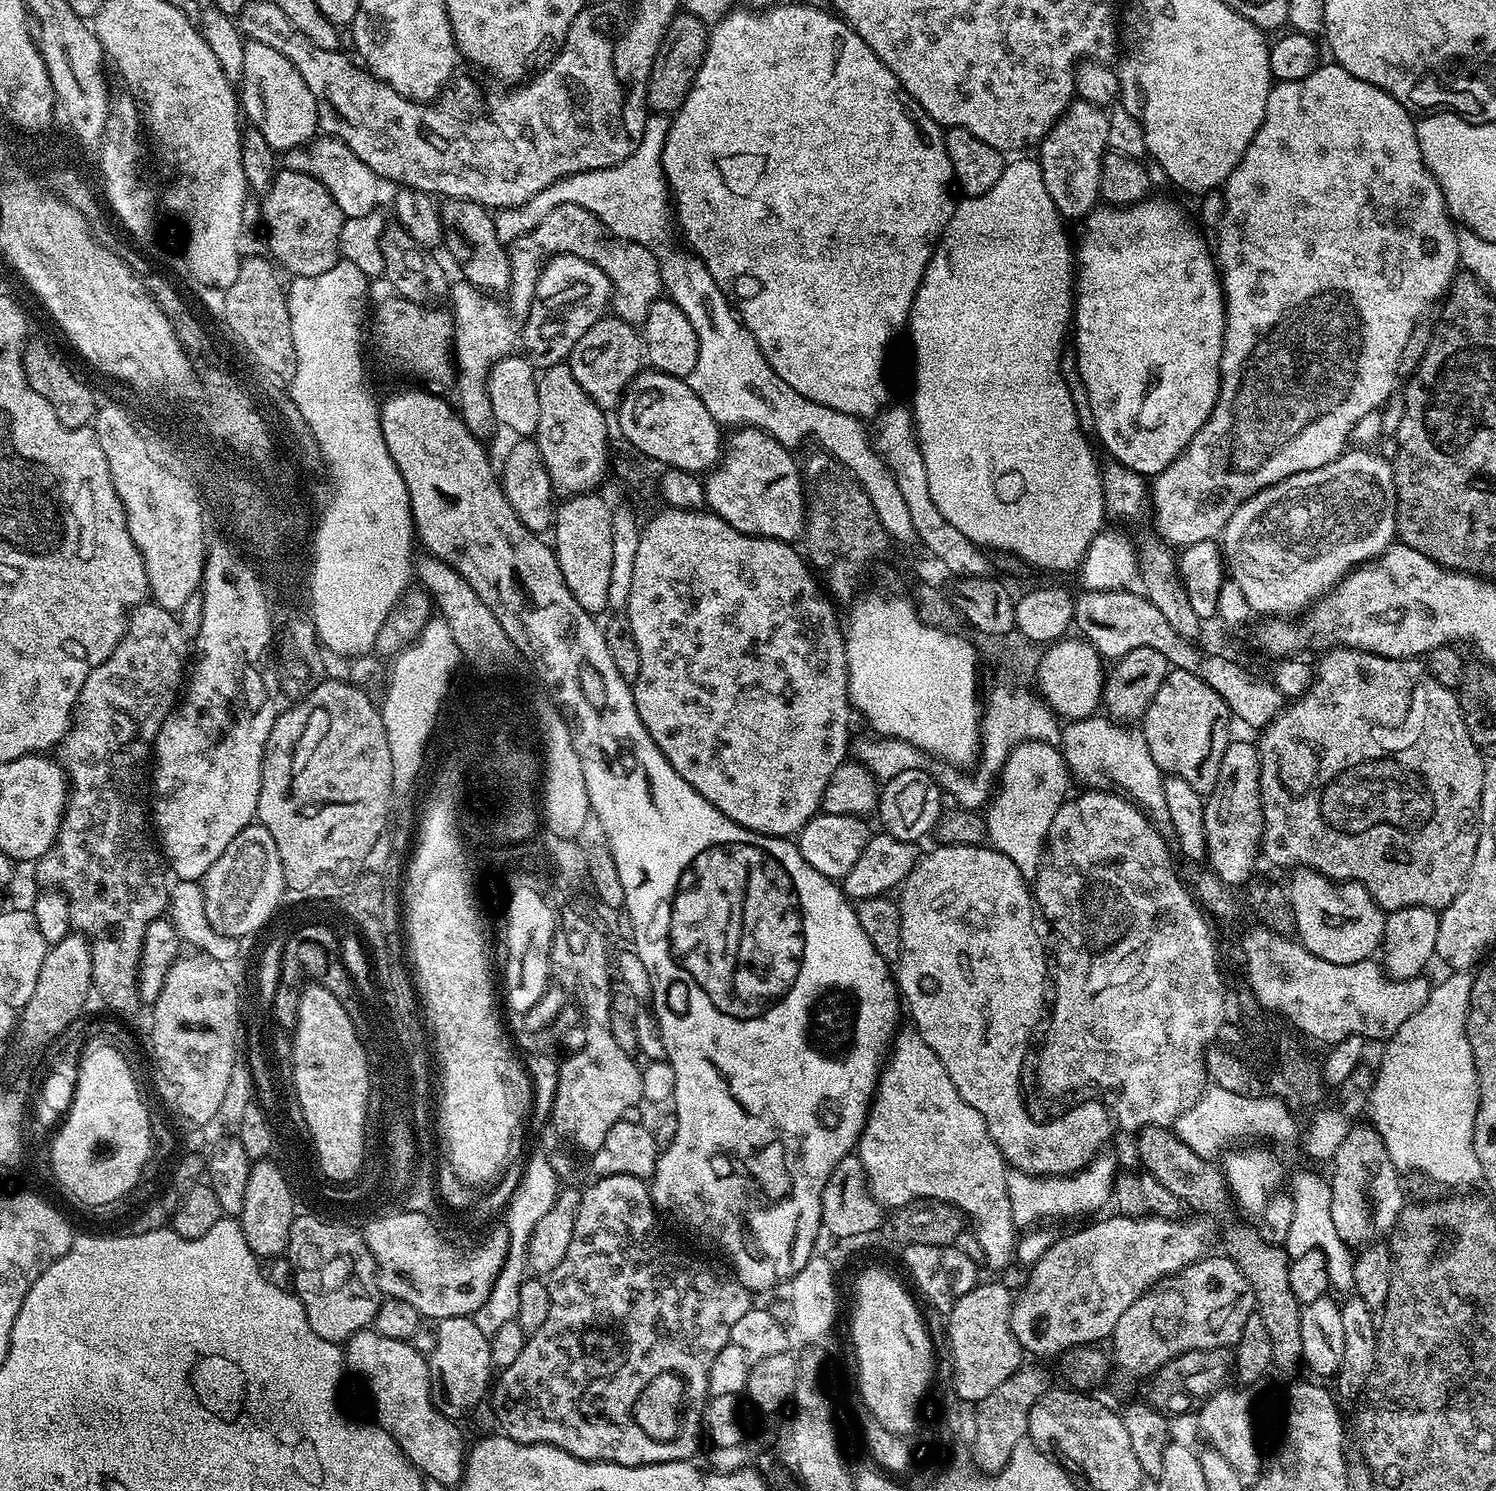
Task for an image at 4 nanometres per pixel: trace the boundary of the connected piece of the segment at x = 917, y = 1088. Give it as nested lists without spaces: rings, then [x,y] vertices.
[[[901,1027],[895,1033],[890,1055],[883,1065],[876,1094],[868,1109],[868,1120],[860,1132],[858,1155],[868,1188],[873,1198],[888,1210],[916,1199],[938,1199],[952,1204],[967,1217],[971,1226],[976,1227],[976,1240],[984,1251],[985,1262],[992,1268],[1004,1268],[1013,1263],[1018,1239],[1018,1229],[1010,1210],[1010,1194],[1006,1190],[1009,1165],[994,1138],[990,1138],[982,1114],[958,1094],[954,1082],[950,1082],[950,1074],[946,1074],[946,1066],[942,1066],[934,1050],[926,1046],[915,1027],[907,1027]]]

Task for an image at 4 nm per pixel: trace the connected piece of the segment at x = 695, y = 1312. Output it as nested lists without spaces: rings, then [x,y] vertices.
[[[626,1174],[602,1176],[593,1181],[588,1189],[583,1189],[578,1206],[578,1222],[574,1226],[574,1238],[570,1238],[570,1250],[566,1250],[566,1258],[562,1258],[562,1262],[558,1262],[558,1266],[550,1273],[549,1313],[546,1315],[546,1322],[542,1323],[536,1333],[525,1339],[524,1349],[522,1354],[518,1354],[518,1359],[510,1362],[510,1366],[506,1366],[495,1377],[490,1400],[492,1396],[492,1408],[496,1411],[497,1422],[500,1423],[499,1431],[519,1444],[549,1444],[566,1450],[566,1454],[574,1454],[574,1458],[579,1460],[591,1460],[601,1464],[621,1464],[637,1468],[643,1464],[691,1461],[700,1444],[700,1436],[702,1440],[702,1432],[699,1427],[680,1428],[688,1416],[684,1409],[684,1388],[680,1384],[666,1385],[664,1392],[668,1395],[668,1400],[664,1400],[659,1386],[652,1383],[659,1376],[703,1381],[706,1376],[704,1363],[714,1359],[718,1350],[730,1343],[734,1322],[738,1322],[738,1318],[742,1318],[742,1314],[746,1314],[746,1310],[753,1307],[753,1293],[735,1278],[723,1280],[722,1277],[715,1276],[702,1261],[671,1248],[660,1237],[660,1224],[656,1221],[658,1209],[652,1203],[652,1193],[645,1181]]]

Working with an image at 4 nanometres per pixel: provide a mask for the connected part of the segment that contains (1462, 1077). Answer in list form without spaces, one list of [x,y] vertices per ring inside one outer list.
[[[1456,970],[1440,985],[1429,991],[1426,1002],[1410,1018],[1405,1017],[1392,1031],[1383,1035],[1372,1035],[1365,1032],[1348,1032],[1336,1037],[1329,1043],[1310,1042],[1304,1048],[1311,1068],[1324,1069],[1330,1063],[1332,1054],[1338,1046],[1358,1038],[1360,1052],[1346,1072],[1346,1079],[1351,1081],[1359,1075],[1364,1065],[1372,1063],[1372,1097],[1366,1100],[1366,1108],[1372,1111],[1371,1127],[1382,1138],[1388,1151],[1388,1159],[1393,1165],[1416,1165],[1426,1168],[1431,1175],[1443,1180],[1454,1178],[1457,1183],[1472,1172],[1474,1158],[1472,1156],[1472,1139],[1474,1138],[1474,1118],[1478,1114],[1480,1092],[1466,1092],[1466,1074],[1464,1074],[1464,1050],[1470,1044],[1468,1037],[1468,1007],[1472,993],[1473,973],[1468,970]]]

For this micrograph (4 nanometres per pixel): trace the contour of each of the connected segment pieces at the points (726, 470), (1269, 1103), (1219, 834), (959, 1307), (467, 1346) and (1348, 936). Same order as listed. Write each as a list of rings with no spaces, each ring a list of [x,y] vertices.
[[[736,428],[733,433],[732,449],[723,453],[722,463],[711,469],[704,484],[707,507],[745,536],[764,536],[768,540],[785,542],[796,542],[799,536],[801,539],[806,532],[806,501],[802,468],[792,457],[795,455],[757,428]]]
[[[1216,1088],[1213,1096],[1201,1095],[1192,1107],[1186,1109],[1176,1119],[1174,1131],[1194,1154],[1204,1160],[1219,1157],[1229,1147],[1231,1140],[1240,1140],[1243,1136],[1265,1136],[1273,1145],[1292,1144],[1296,1140],[1296,1120],[1287,1104],[1271,1094],[1242,1095]]]
[[[1229,739],[1226,746],[1226,754],[1222,756],[1220,777],[1216,783],[1216,789],[1207,793],[1204,802],[1204,821],[1206,822],[1206,846],[1208,847],[1207,861],[1211,871],[1223,884],[1237,886],[1244,884],[1252,876],[1256,868],[1256,859],[1262,856],[1264,842],[1264,811],[1262,810],[1262,798],[1260,797],[1260,749],[1255,743],[1248,740]]]
[[[977,1283],[975,1288],[962,1294],[958,1302],[947,1313],[948,1320],[948,1352],[952,1355],[952,1388],[954,1396],[970,1403],[977,1403],[982,1398],[987,1398],[994,1390],[1010,1378],[1015,1371],[1021,1368],[1022,1349],[1014,1338],[1012,1329],[1012,1301],[1013,1293],[1008,1293],[1004,1284]]]
[[[472,1316],[446,1318],[445,1320],[439,1321],[437,1328],[438,1338],[436,1345],[432,1348],[432,1356],[430,1352],[430,1355],[427,1357],[426,1368],[429,1373],[432,1371],[433,1378],[440,1383],[440,1388],[444,1391],[444,1401],[439,1401],[438,1404],[440,1412],[448,1420],[461,1422],[460,1420],[466,1419],[467,1416],[479,1406],[480,1399],[482,1399],[483,1396],[485,1399],[486,1393],[489,1391],[490,1381],[494,1376],[492,1359],[490,1358],[490,1346],[492,1345],[492,1341],[489,1336],[482,1333],[481,1330],[478,1330],[478,1326],[475,1325]]]
[[[1297,868],[1291,873],[1292,885],[1287,885],[1286,895],[1292,910],[1292,923],[1299,943],[1307,952],[1335,964],[1353,964],[1373,959],[1384,943],[1385,909],[1377,904],[1367,888],[1359,882],[1337,882],[1312,868]]]

